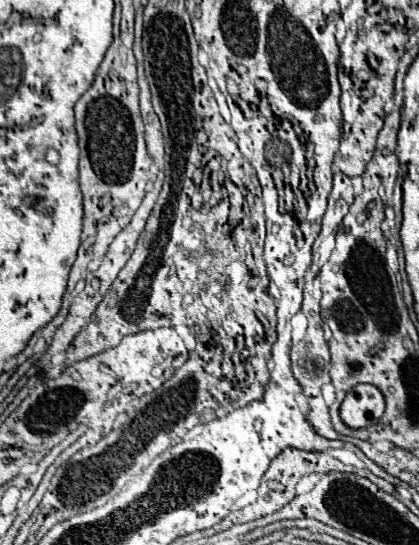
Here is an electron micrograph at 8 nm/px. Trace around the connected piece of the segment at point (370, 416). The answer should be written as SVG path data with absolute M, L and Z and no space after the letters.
M358 384L350 390L340 404L340 420L356 430L374 426L384 414L384 398L378 388L370 384Z

